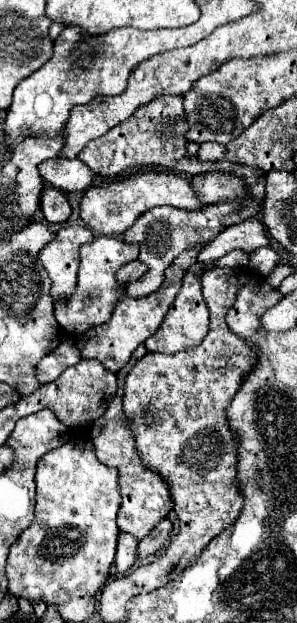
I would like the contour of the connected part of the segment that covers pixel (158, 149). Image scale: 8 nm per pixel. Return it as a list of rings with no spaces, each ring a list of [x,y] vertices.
[[[158,96],[150,104],[144,104],[134,110],[134,114],[118,124],[104,136],[92,140],[82,152],[80,160],[100,176],[108,178],[122,178],[132,170],[166,170],[174,174],[204,174],[204,172],[220,172],[220,174],[234,174],[238,176],[244,186],[248,186],[248,194],[256,200],[264,198],[266,174],[258,168],[250,168],[234,162],[198,162],[198,158],[186,158],[186,138],[184,132],[188,130],[188,122],[182,108],[182,96]]]

